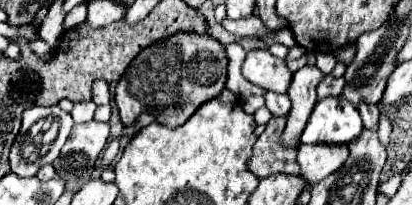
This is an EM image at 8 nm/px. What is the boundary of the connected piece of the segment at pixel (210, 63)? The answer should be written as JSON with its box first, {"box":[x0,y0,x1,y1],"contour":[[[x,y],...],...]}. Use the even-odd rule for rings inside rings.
{"box":[115,31,227,127],"contour":[[[179,31],[167,39],[161,39],[149,47],[145,47],[135,59],[129,71],[121,77],[115,89],[115,101],[119,107],[119,115],[125,127],[133,125],[141,113],[151,113],[157,123],[165,127],[179,127],[183,125],[203,103],[215,99],[225,89],[225,65],[227,65],[227,53],[225,47],[213,39],[209,33],[197,35],[197,33],[185,33]]]}

